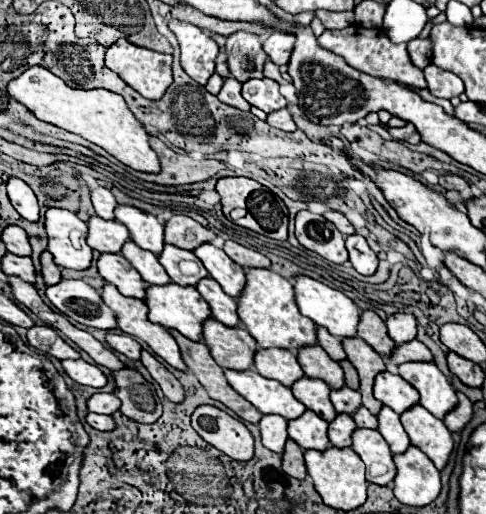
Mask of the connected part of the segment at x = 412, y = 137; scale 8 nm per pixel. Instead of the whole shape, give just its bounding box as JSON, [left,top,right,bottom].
[385,124,421,144]

